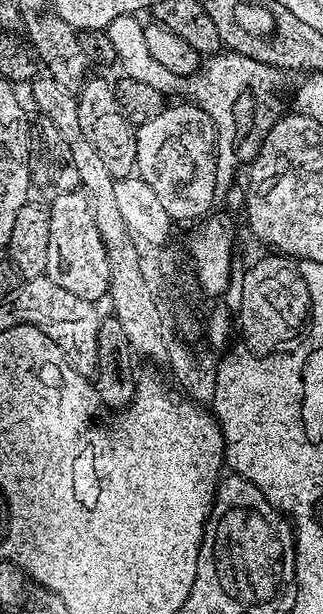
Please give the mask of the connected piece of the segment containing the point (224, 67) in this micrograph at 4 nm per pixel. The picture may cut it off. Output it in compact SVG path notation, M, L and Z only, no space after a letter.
M120 17L115 19L115 23L111 23L108 27L108 35L111 41L111 47L115 47L115 55L117 56L116 64L121 65L121 73L126 77L145 83L147 87L155 87L162 95L170 95L169 93L186 93L188 100L197 104L206 115L211 119L213 124L213 132L215 134L215 149L219 154L217 162L217 170L215 171L215 183L217 184L218 194L224 195L233 185L233 168L236 167L237 161L252 162L255 151L260 150L261 142L265 139L265 134L270 125L277 120L278 110L264 109L261 105L277 105L281 101L281 77L282 74L274 69L271 65L264 65L255 59L247 59L247 55L239 55L222 51L216 55L210 56L197 70L187 78L176 77L171 71L167 71L166 67L161 67L157 60L153 59L148 53L147 42L144 39L144 28L137 27L138 18Z

